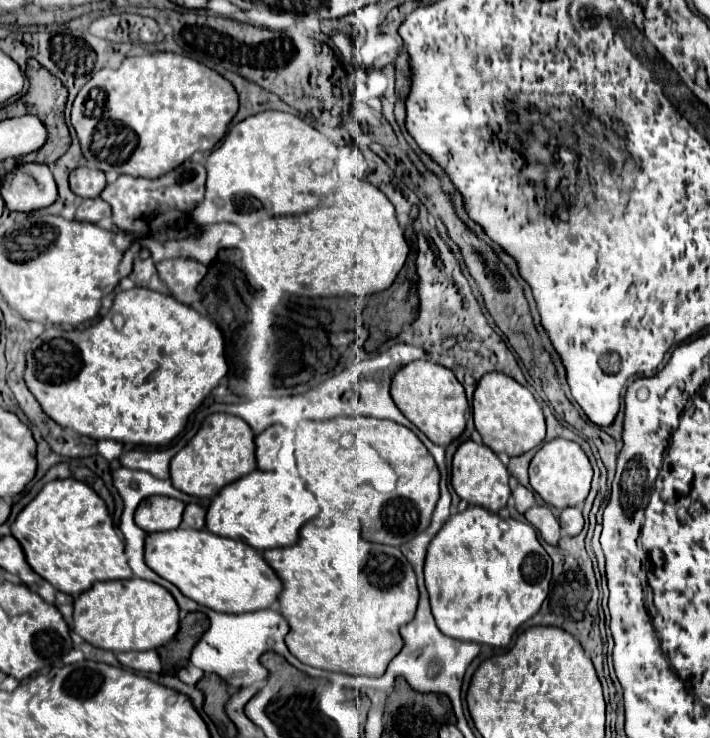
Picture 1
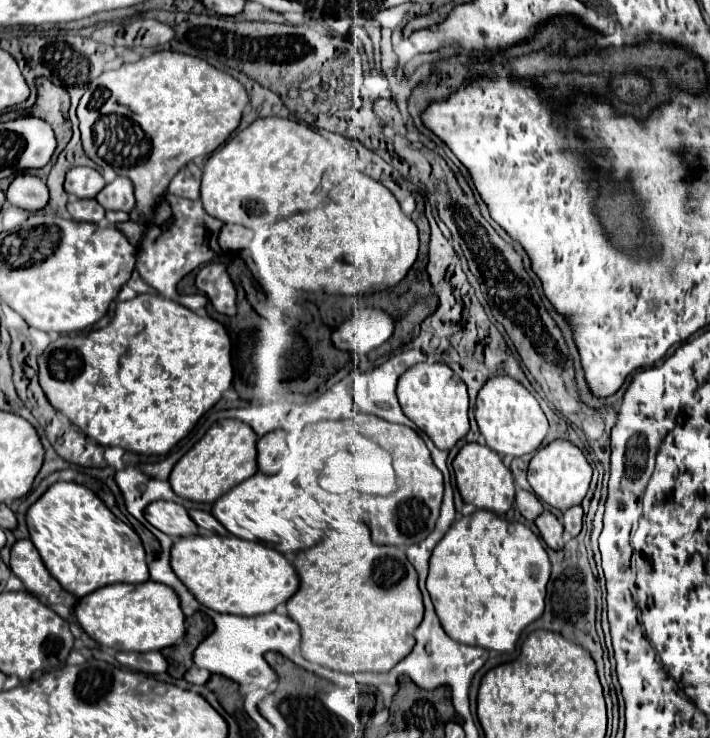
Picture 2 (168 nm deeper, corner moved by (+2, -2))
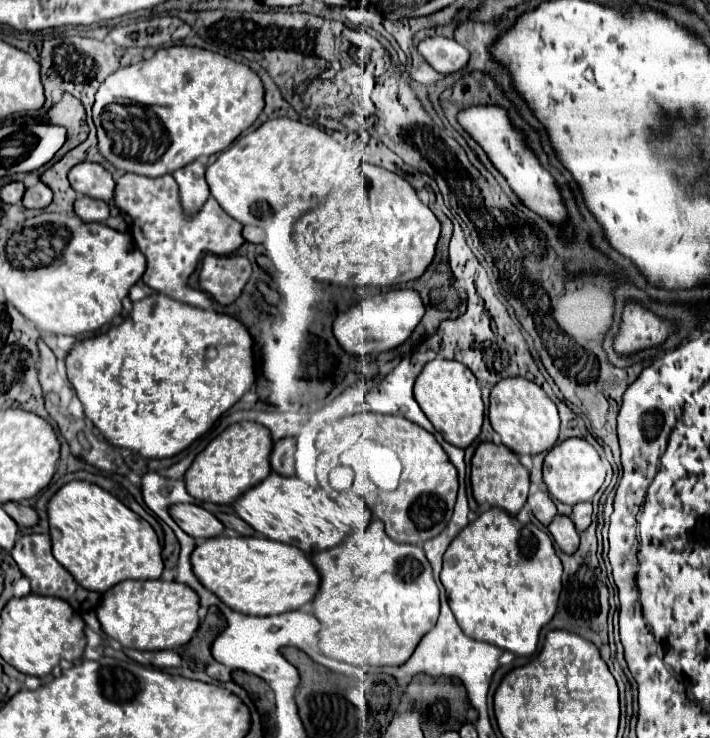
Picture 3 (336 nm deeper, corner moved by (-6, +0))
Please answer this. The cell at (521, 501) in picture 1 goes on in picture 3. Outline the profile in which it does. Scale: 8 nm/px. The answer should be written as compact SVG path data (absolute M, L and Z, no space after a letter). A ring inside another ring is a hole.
M535 492L535 494L529 494L527 498L527 504L531 508L531 512L535 514L535 518L541 522L541 524L549 524L553 520L553 516L557 514L557 508L553 504L553 500L549 498L547 492Z

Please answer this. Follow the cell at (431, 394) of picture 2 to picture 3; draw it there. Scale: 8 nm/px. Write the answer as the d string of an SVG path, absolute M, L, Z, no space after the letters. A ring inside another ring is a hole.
M435 358L425 364L423 372L415 380L413 388L415 400L421 406L423 414L435 426L435 430L453 446L467 448L481 432L483 424L483 400L477 378L473 372L455 360Z

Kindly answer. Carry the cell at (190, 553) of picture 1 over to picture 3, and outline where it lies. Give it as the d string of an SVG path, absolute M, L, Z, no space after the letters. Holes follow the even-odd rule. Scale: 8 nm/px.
M217 536L199 542L193 550L193 572L229 608L253 616L297 610L319 590L319 574L299 548L261 536Z

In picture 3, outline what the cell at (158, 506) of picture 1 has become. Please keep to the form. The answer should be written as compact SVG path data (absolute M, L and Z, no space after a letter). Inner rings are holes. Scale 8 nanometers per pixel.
M173 504L169 512L171 512L171 518L177 522L177 526L183 532L191 534L191 538L195 540L221 536L225 530L223 524L211 512L195 504Z

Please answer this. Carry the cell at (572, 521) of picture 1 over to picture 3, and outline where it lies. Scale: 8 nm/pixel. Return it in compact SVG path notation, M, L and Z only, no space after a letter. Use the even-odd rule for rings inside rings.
M581 502L581 504L573 506L571 518L573 518L573 524L579 532L587 530L591 524L591 502Z

